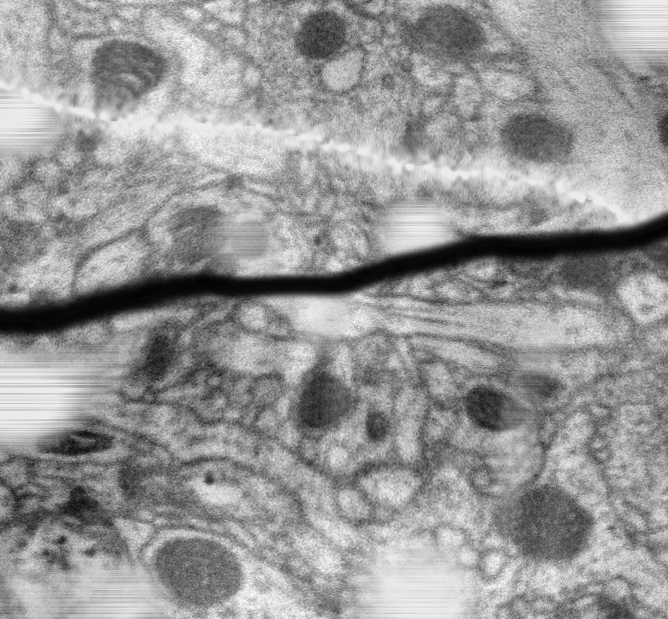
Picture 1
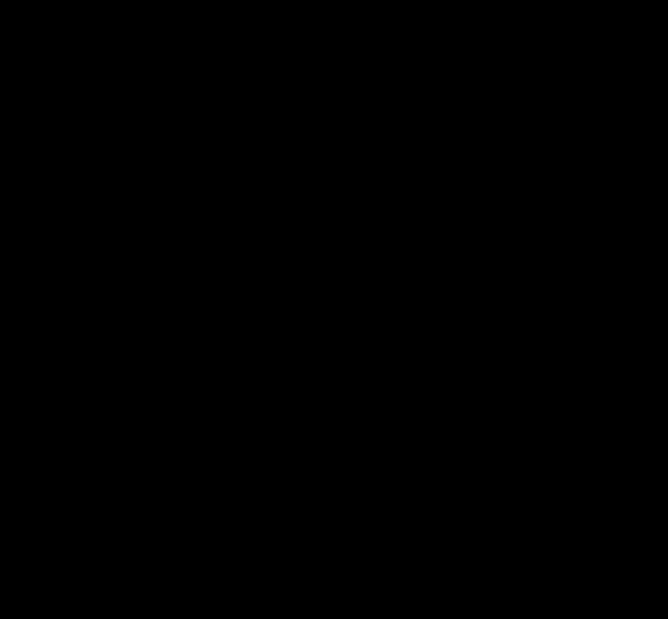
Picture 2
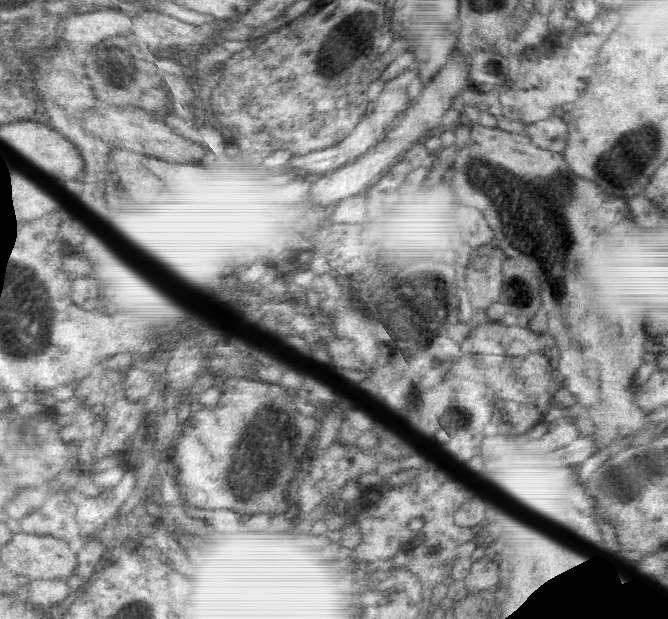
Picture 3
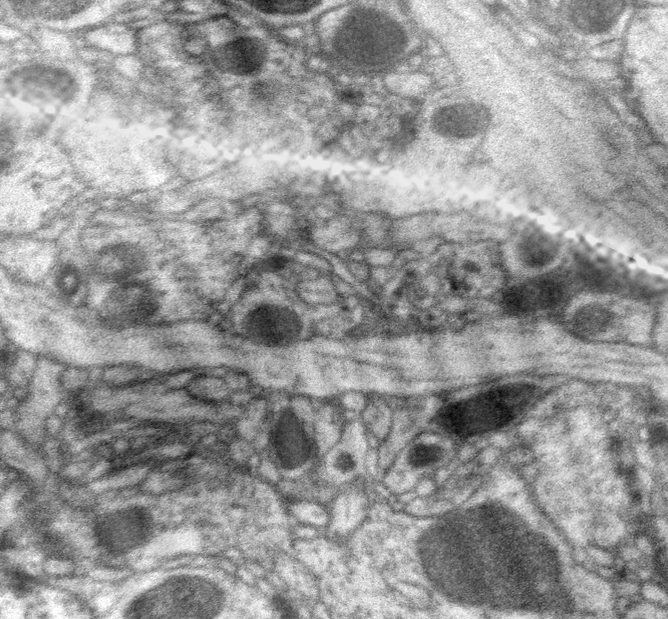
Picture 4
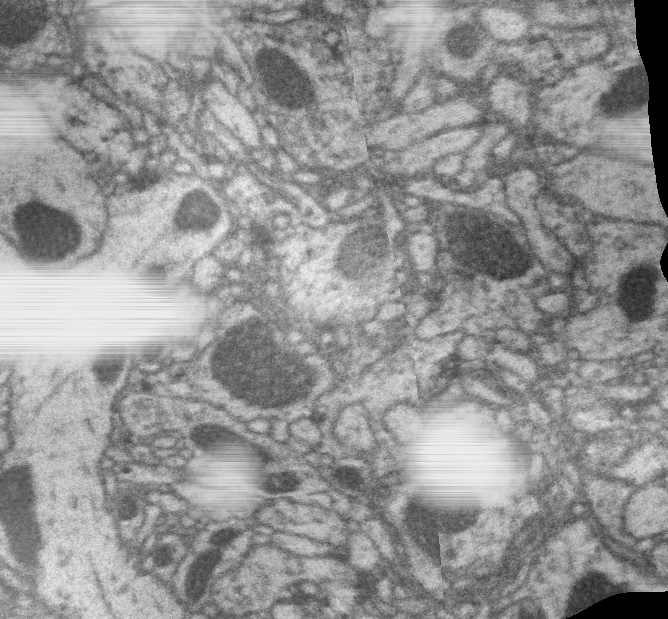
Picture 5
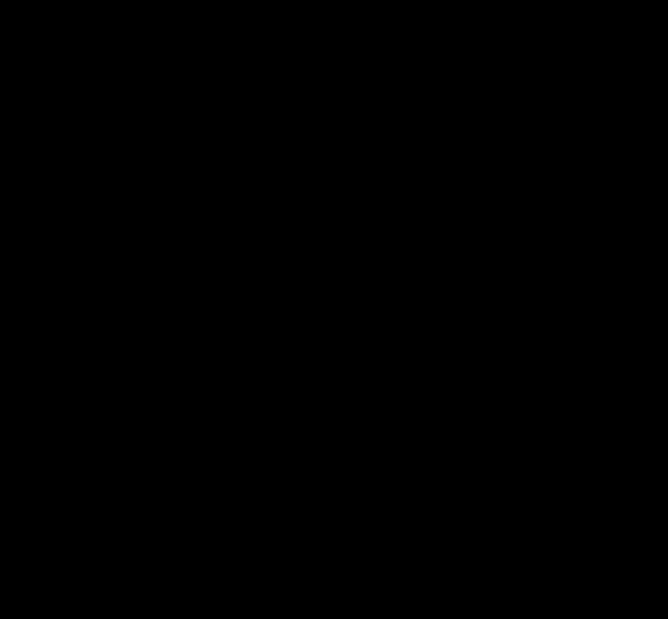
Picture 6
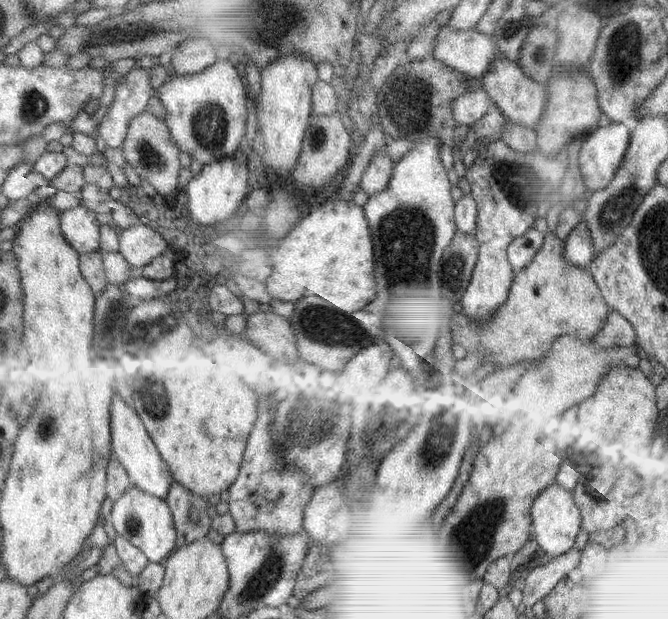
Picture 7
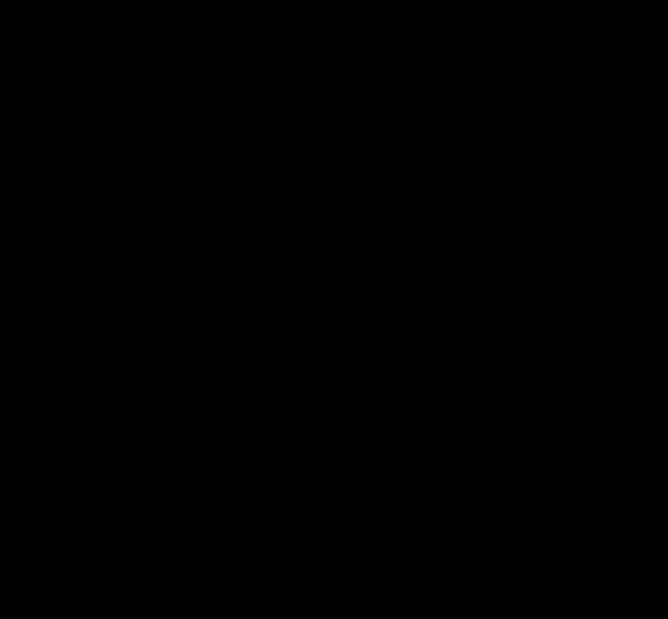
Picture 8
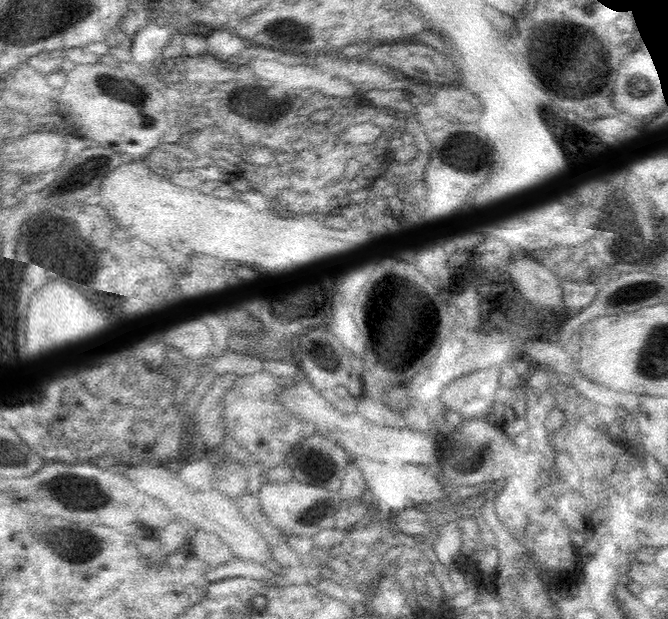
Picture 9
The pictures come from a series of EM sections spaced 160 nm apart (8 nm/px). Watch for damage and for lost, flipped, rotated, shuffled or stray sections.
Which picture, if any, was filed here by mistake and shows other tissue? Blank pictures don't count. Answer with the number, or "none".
7

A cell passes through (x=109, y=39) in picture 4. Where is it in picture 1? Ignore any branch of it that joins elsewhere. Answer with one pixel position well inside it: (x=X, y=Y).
(x=230, y=8)

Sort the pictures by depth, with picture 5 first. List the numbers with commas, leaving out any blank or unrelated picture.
5, 3, 9, 1, 4

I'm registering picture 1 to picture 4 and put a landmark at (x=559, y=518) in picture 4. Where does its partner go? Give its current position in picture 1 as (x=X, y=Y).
(x=607, y=497)

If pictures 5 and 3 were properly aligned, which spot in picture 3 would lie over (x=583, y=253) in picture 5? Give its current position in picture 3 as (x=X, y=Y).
(x=70, y=251)

